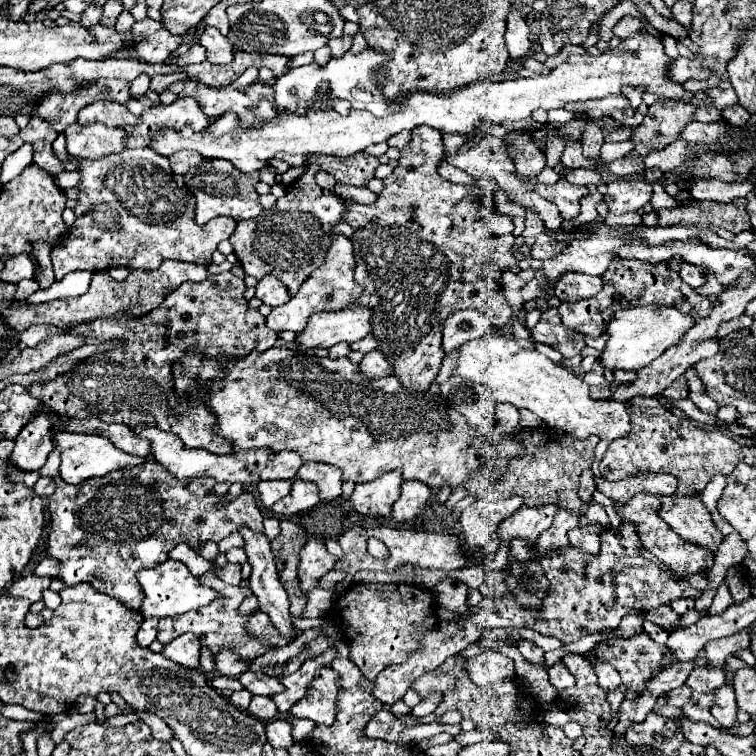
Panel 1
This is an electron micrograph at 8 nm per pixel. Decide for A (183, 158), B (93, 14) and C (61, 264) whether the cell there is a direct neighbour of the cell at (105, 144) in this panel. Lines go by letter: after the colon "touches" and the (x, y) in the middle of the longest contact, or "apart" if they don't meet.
A: apart
B: apart
C: touches (86, 157)

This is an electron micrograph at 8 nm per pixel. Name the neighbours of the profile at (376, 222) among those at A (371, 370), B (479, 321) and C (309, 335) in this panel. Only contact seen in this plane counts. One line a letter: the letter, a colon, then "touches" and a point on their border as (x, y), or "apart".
A: touches (387, 359)
B: touches (453, 312)
C: touches (371, 314)

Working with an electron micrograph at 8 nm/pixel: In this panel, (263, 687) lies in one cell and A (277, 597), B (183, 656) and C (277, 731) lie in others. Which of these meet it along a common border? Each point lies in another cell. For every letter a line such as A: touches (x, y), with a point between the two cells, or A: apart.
A: apart
B: apart
C: apart

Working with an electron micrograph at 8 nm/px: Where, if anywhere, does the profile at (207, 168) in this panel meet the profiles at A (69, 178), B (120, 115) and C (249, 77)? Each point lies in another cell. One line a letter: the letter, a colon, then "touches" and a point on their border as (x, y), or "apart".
A: apart
B: apart
C: apart

